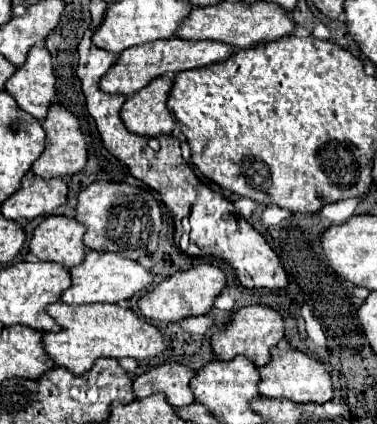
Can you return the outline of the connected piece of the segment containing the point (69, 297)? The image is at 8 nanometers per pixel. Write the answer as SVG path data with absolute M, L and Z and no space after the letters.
M88 251L86 259L70 269L72 285L62 291L60 301L68 305L86 305L86 303L118 303L124 299L130 299L134 293L144 291L152 283L152 275L148 269L138 265L132 259L126 259L118 253L98 253L98 251Z

